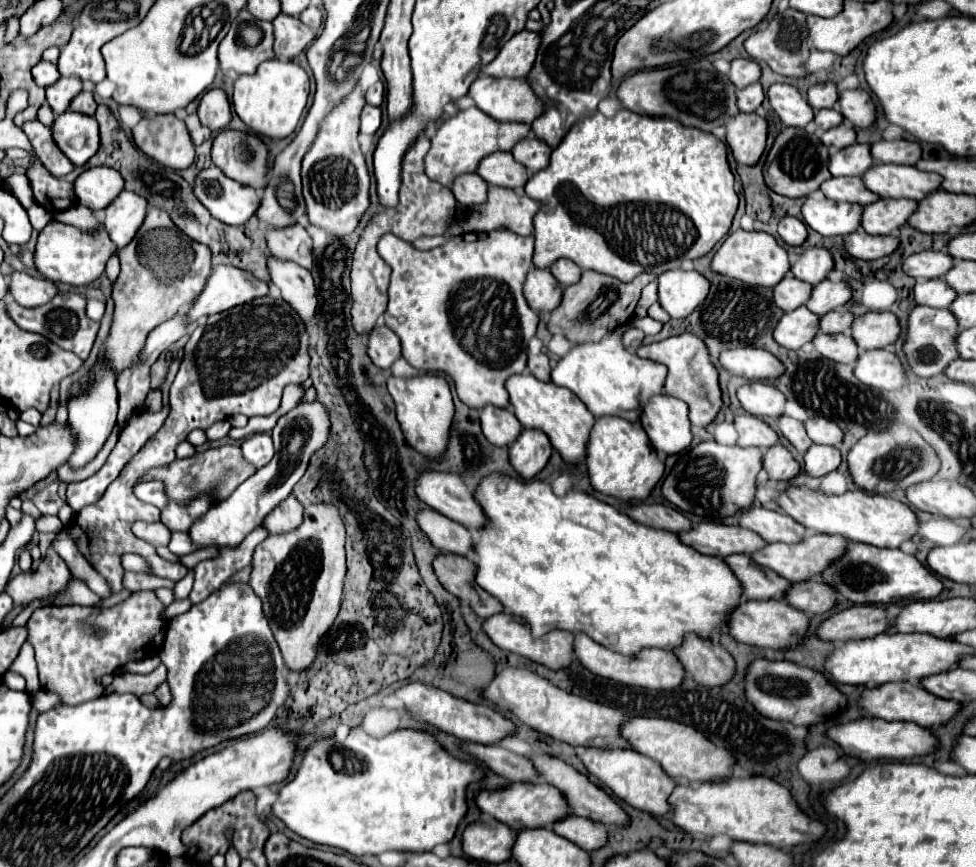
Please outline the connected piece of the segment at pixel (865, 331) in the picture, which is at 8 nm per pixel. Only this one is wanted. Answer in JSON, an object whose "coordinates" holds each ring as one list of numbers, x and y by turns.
{"coordinates":[[867,312,855,316,849,334,861,350,885,348,897,340,899,322,891,312]]}

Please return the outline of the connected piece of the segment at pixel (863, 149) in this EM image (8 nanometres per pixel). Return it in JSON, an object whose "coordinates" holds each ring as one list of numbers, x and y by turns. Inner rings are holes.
{"coordinates":[[853,144,841,148,829,158,829,172,833,176,861,176,873,166,869,144]]}

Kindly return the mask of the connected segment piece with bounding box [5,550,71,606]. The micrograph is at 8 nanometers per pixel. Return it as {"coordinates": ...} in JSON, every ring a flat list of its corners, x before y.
{"coordinates":[[47,550,47,556,39,564,39,568,25,576,13,576,5,586,5,592,13,598,15,604,27,606,35,598,63,590,69,578,71,572,67,564,53,550]]}

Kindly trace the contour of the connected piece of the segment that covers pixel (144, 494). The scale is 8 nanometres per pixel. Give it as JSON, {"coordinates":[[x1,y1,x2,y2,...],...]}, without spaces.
{"coordinates":[[157,480,137,484,137,486,133,488,133,494,135,494,141,502,149,502,149,504,153,504,153,506,157,506,157,508,163,508,163,506,165,506,165,500,167,500,165,490,161,488,161,482,157,482]]}

